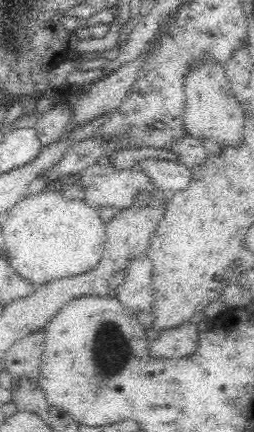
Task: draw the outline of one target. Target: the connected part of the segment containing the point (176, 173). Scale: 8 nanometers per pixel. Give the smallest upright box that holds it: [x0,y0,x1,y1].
[137,158,191,193]

